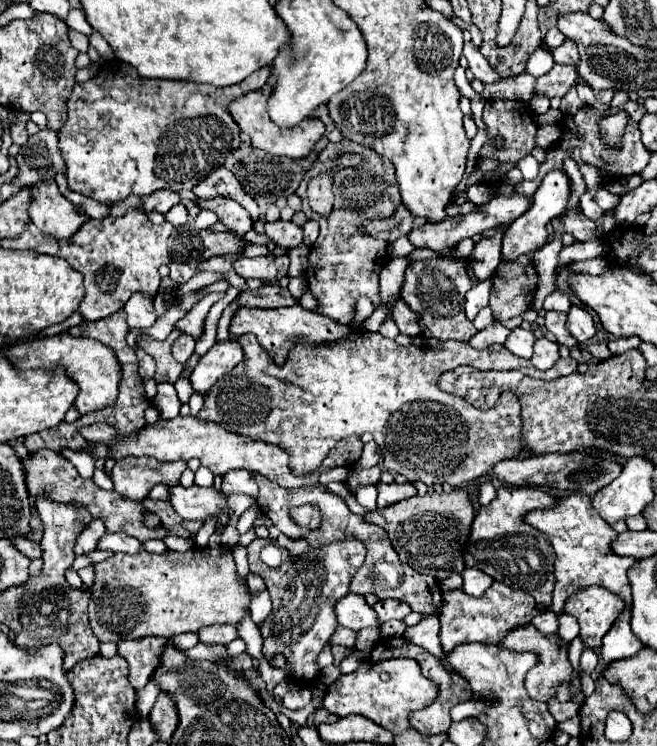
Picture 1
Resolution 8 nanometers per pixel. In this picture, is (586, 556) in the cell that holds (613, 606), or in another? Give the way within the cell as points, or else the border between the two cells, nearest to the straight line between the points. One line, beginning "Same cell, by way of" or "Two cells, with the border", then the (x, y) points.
Two cells, with the border (563, 611), (565, 602), (571, 594), (589, 586), (602, 586), (607, 590), (611, 590), (611, 592), (620, 596), (626, 605)

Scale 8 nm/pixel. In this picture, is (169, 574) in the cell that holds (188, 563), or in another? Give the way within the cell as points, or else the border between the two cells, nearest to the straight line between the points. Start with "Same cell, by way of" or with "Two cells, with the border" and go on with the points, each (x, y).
Same cell, by way of (178, 573)

